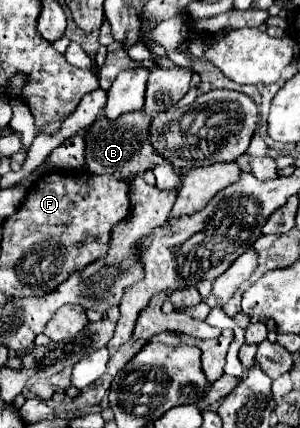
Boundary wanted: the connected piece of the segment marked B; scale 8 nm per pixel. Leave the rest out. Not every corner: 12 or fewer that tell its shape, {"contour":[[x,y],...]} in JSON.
{"contour":[[156,114],[100,116],[84,136],[94,174],[132,176],[164,158],[150,142]]}

